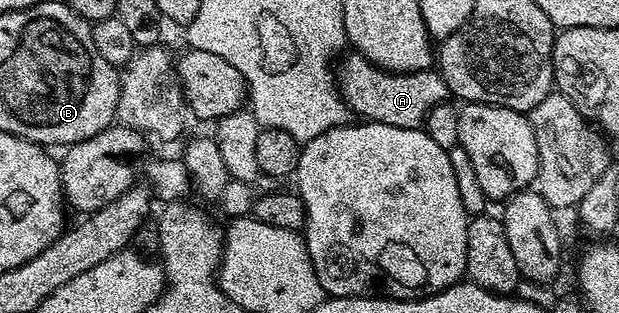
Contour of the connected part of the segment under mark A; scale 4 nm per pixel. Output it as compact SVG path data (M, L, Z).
M354 51L348 52L338 62L337 84L339 96L343 98L343 102L354 116L356 113L356 118L406 129L420 128L426 121L429 111L444 104L449 97L442 73L434 68L412 73L391 73L388 69L377 67L372 61Z

